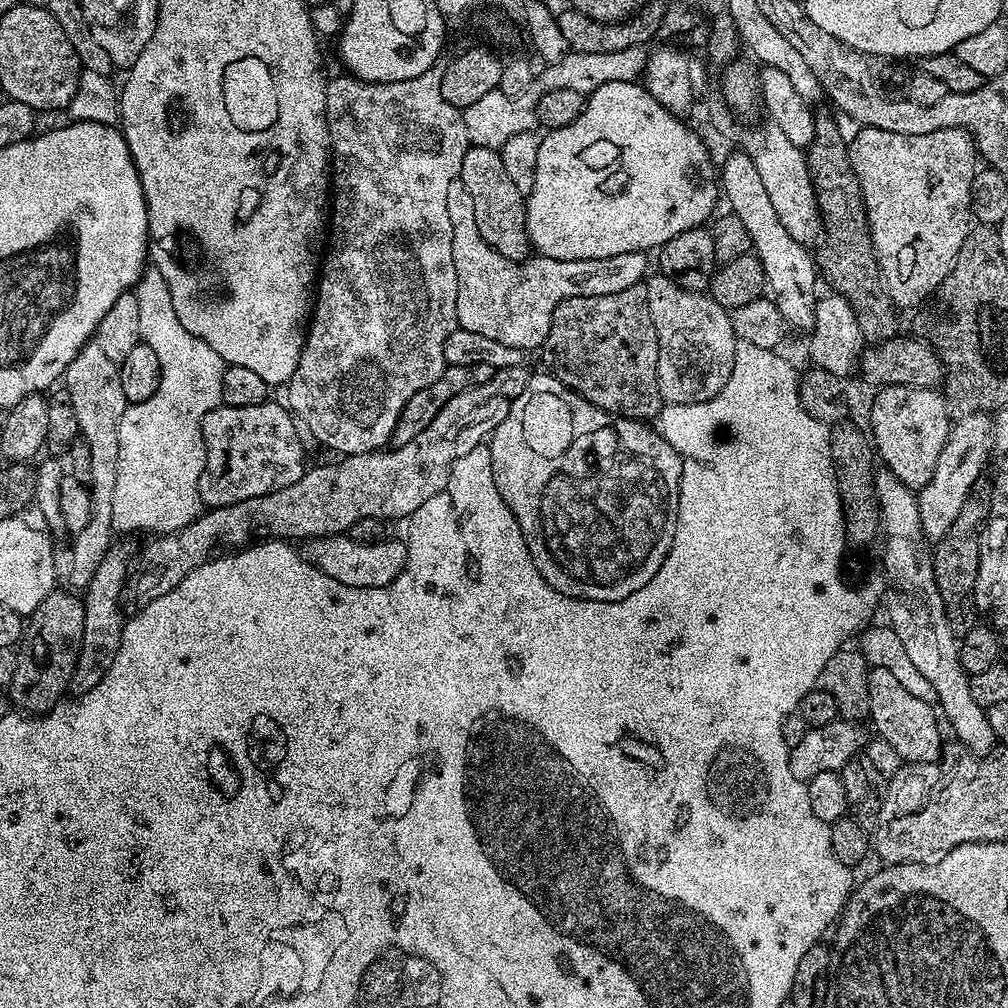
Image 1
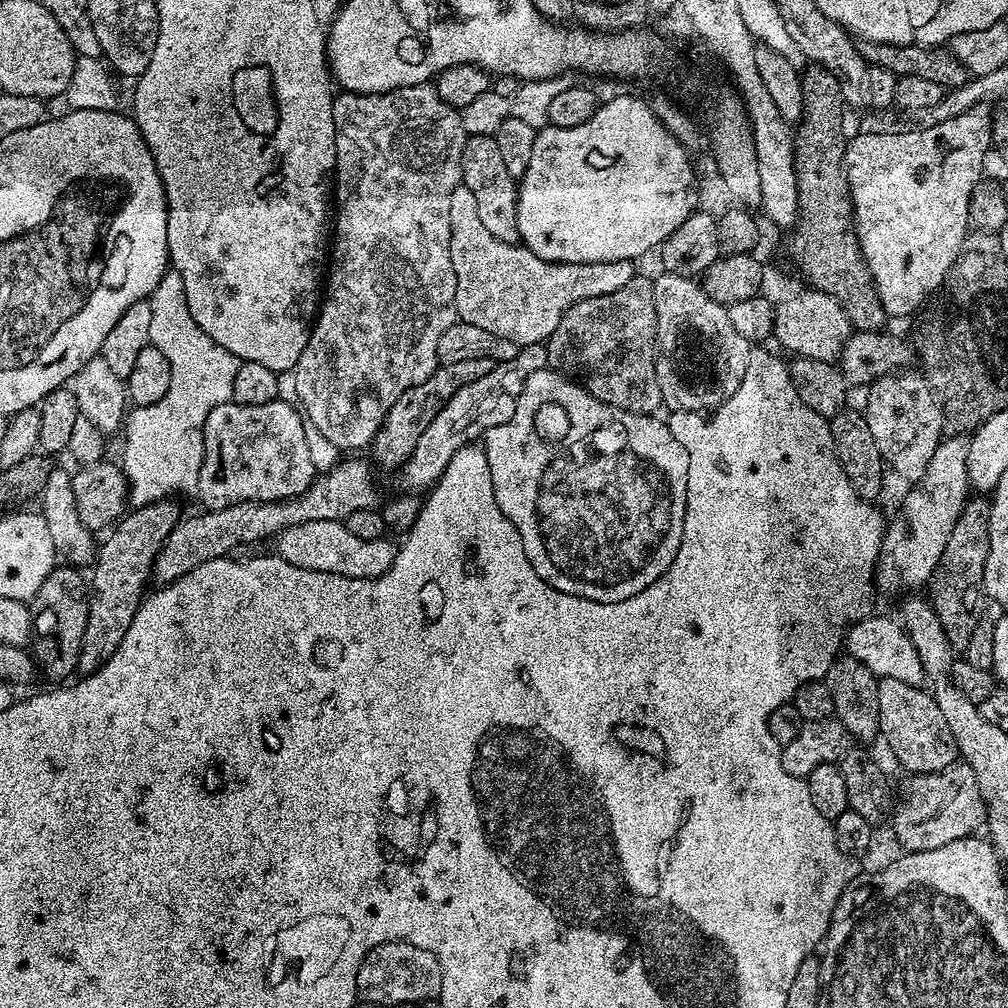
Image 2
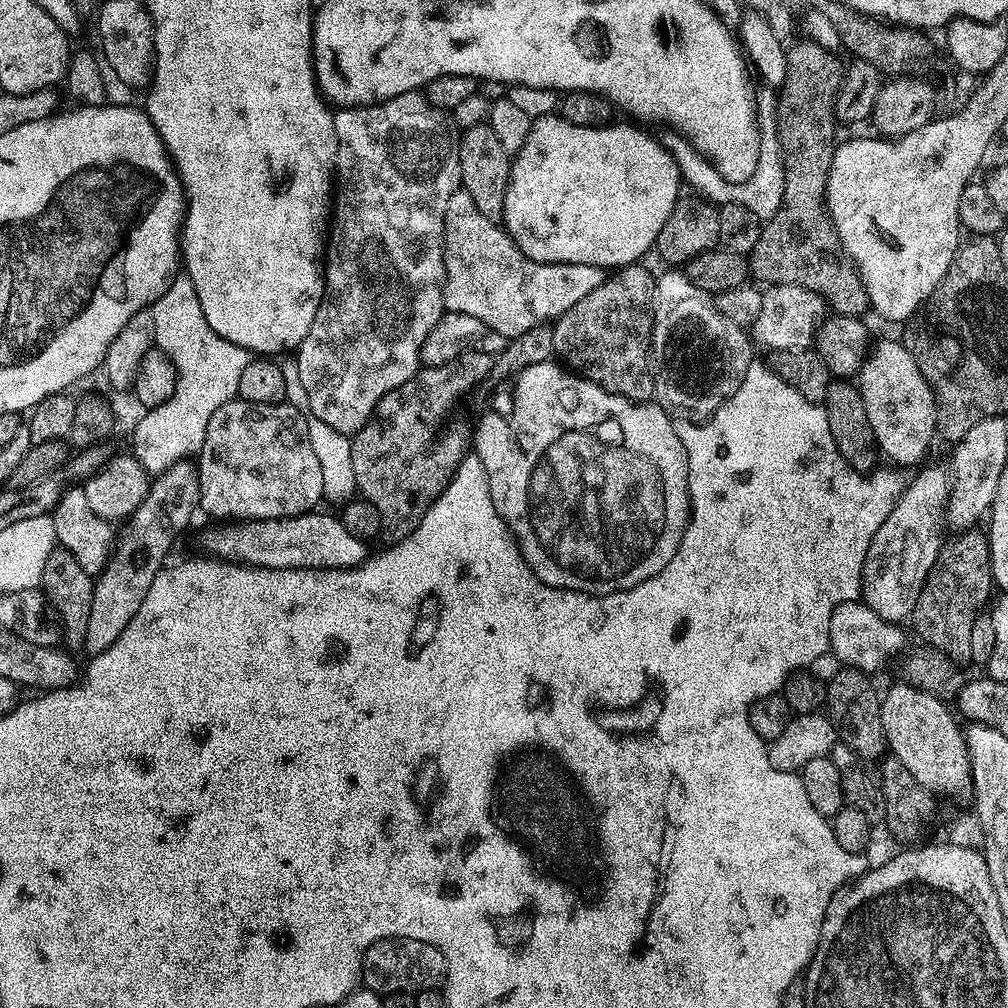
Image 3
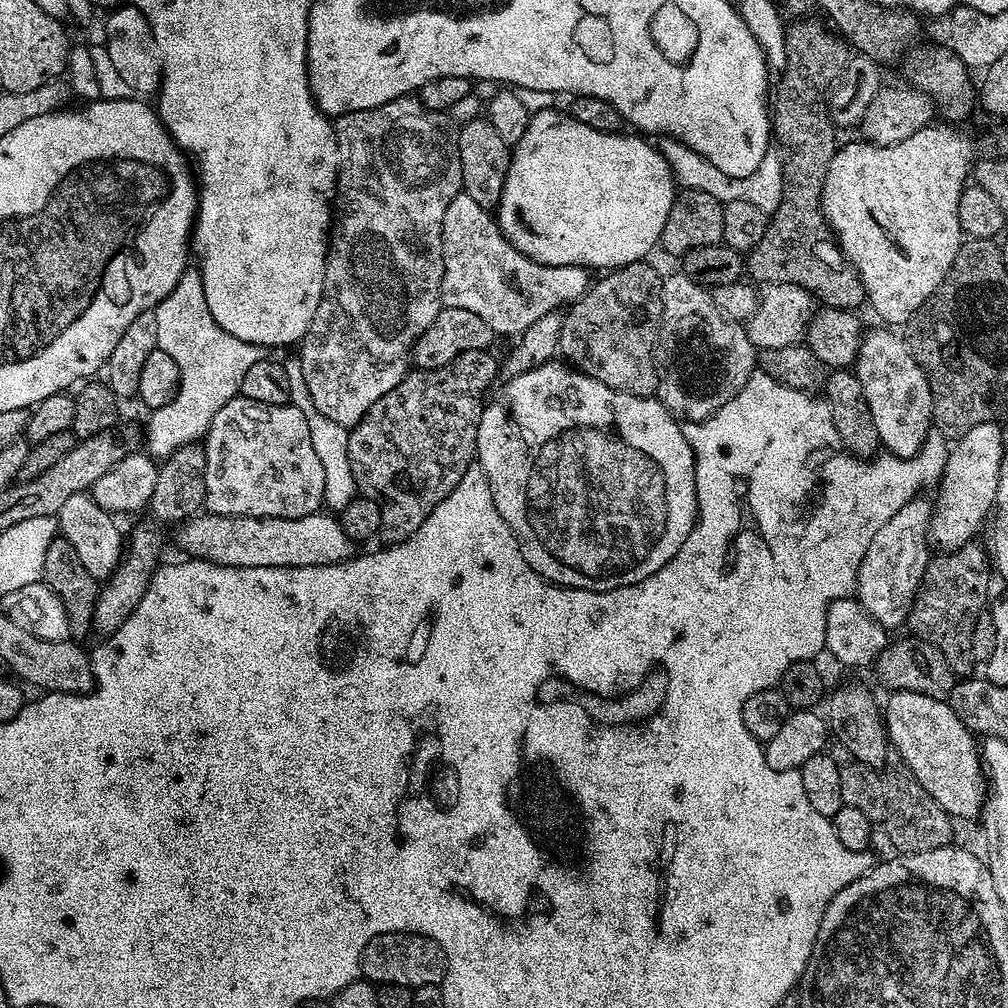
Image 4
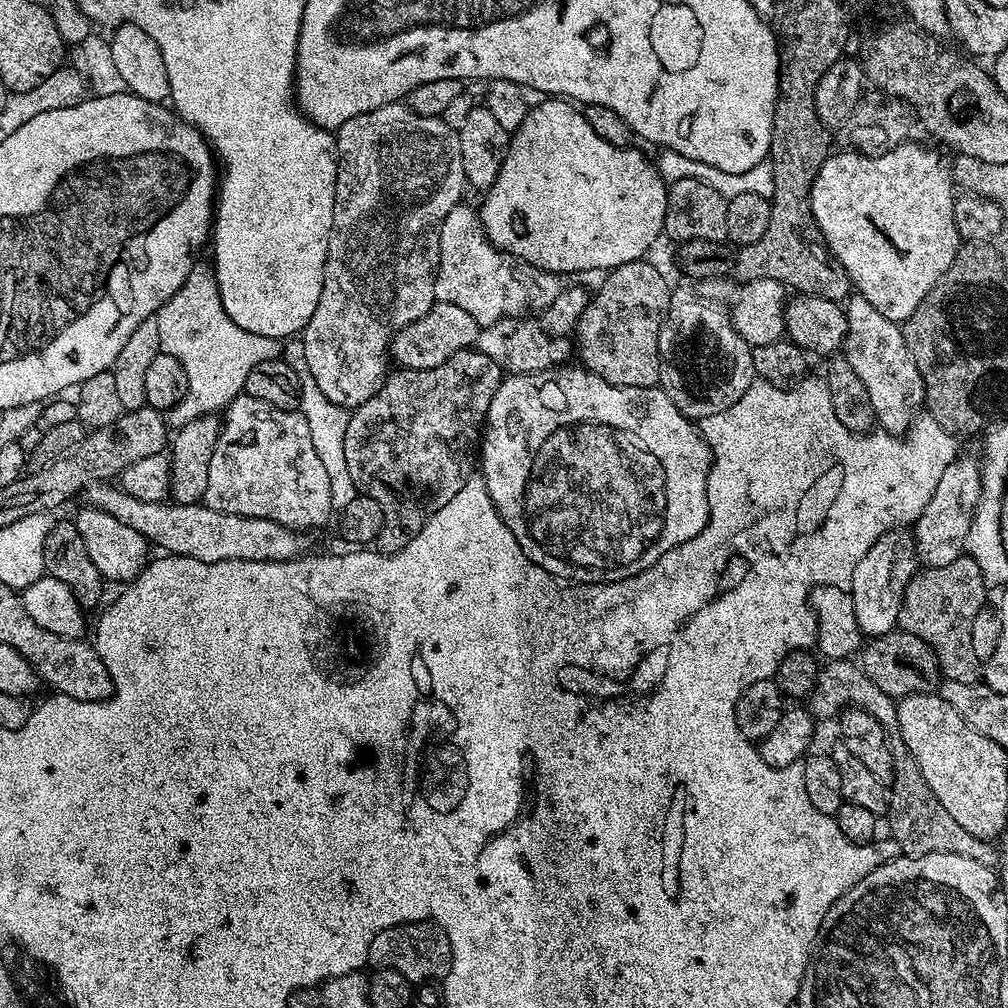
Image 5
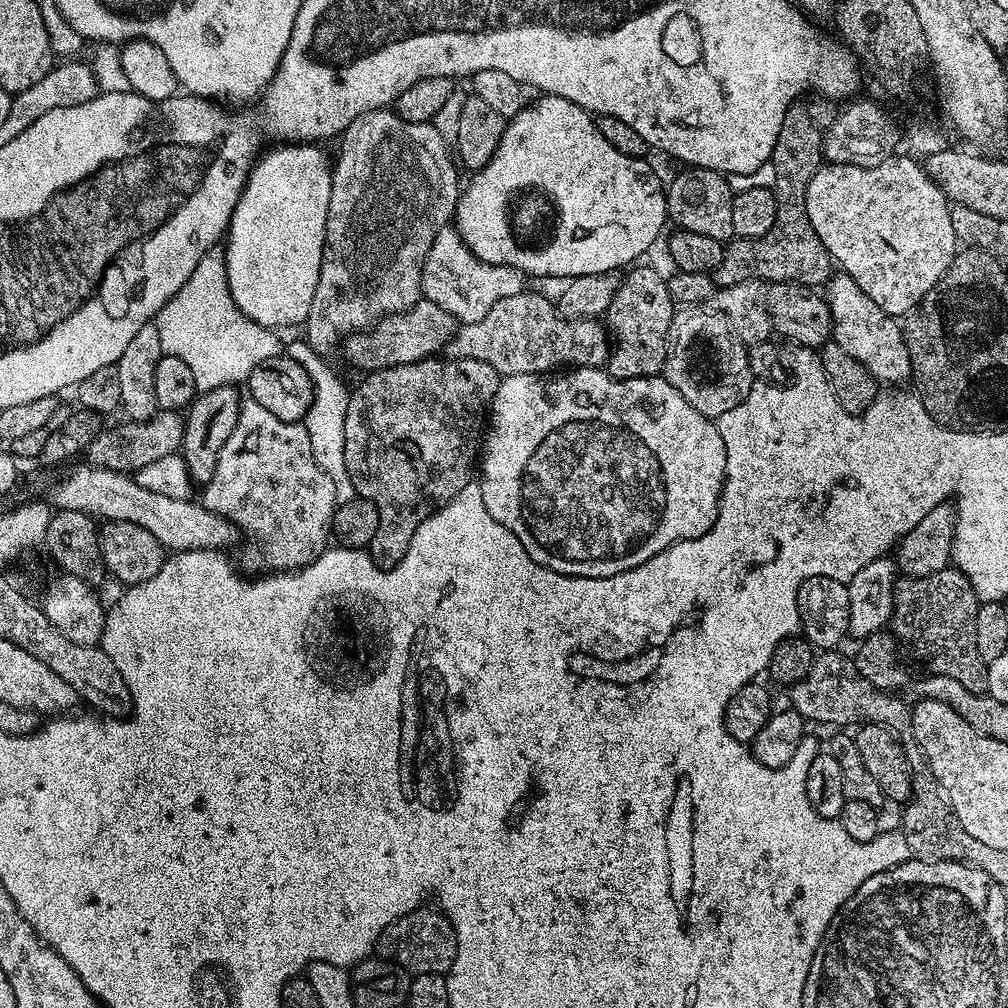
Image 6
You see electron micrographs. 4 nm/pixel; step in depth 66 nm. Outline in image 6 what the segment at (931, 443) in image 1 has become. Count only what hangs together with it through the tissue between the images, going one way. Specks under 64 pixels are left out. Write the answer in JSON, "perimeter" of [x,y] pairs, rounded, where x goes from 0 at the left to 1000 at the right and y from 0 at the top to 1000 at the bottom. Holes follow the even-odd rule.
{"perimeter":[[[830,269],[822,277],[819,283],[819,297],[825,313],[824,336],[827,340],[835,343],[835,347],[839,347],[843,355],[855,359],[855,363],[859,363],[859,367],[863,367],[863,371],[874,382],[896,382],[893,380],[904,374],[905,364],[890,314],[879,313],[875,304],[870,304],[864,296],[859,296],[859,292],[855,292],[855,284],[851,284],[847,276],[835,269]]]}

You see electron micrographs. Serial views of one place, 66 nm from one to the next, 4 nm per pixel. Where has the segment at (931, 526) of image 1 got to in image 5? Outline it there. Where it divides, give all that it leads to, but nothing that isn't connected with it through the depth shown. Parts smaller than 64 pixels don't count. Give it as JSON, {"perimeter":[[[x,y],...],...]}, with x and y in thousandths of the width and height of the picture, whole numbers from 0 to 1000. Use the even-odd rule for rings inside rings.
{"perimeter":[[[904,527],[879,528],[863,542],[863,546],[859,546],[859,554],[851,558],[843,580],[847,610],[851,612],[851,621],[858,632],[874,631],[892,620],[899,581],[910,566],[909,537]]]}

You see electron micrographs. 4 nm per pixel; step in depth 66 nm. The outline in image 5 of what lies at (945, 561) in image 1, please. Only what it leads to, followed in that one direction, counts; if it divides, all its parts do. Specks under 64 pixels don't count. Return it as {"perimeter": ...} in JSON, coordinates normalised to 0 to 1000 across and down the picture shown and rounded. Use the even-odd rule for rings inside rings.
{"perimeter":[[[957,550],[957,551],[955,551],[955,552],[952,552],[952,553],[951,553],[951,554],[949,554],[949,555],[948,555],[948,556],[947,556],[947,557],[946,557],[946,558],[942,558],[942,562],[931,562],[931,563],[930,563],[930,563],[917,563],[917,564],[916,564],[916,566],[917,566],[917,567],[918,567],[918,568],[919,568],[919,573],[917,573],[917,577],[913,577],[913,579],[919,579],[919,581],[921,581],[921,583],[923,583],[923,587],[921,587],[921,589],[923,589],[923,591],[921,591],[921,597],[919,597],[919,595],[917,595],[917,601],[921,601],[921,603],[917,603],[917,605],[913,605],[913,603],[905,603],[905,607],[893,607],[893,618],[892,618],[892,622],[893,622],[893,623],[894,623],[894,624],[896,624],[896,626],[898,626],[898,627],[902,627],[902,628],[903,628],[903,629],[907,629],[907,630],[908,630],[908,631],[910,631],[910,632],[911,632],[911,633],[915,633],[915,634],[916,634],[916,635],[918,635],[918,636],[919,636],[919,638],[921,638],[921,640],[923,640],[923,641],[924,641],[924,643],[928,643],[928,645],[929,645],[929,650],[930,650],[930,651],[932,651],[932,652],[934,652],[934,653],[935,653],[935,655],[936,655],[936,658],[937,658],[937,660],[936,660],[936,663],[935,663],[935,667],[936,667],[936,670],[937,670],[937,671],[938,671],[938,672],[940,672],[940,673],[943,673],[943,674],[946,674],[946,675],[949,675],[949,676],[950,676],[950,677],[958,677],[958,678],[959,678],[959,679],[966,679],[966,678],[969,678],[969,676],[971,676],[971,675],[972,675],[972,674],[973,674],[973,671],[974,671],[974,667],[973,667],[973,664],[972,664],[972,663],[971,663],[971,662],[970,662],[970,656],[969,656],[969,653],[968,653],[968,650],[966,650],[966,648],[965,648],[965,647],[964,647],[964,638],[963,638],[963,637],[962,637],[962,625],[963,625],[963,624],[964,624],[964,622],[965,622],[965,621],[966,621],[966,613],[970,613],[970,609],[971,609],[971,608],[972,608],[972,606],[973,606],[973,605],[974,605],[974,604],[975,604],[975,603],[977,603],[977,602],[978,602],[978,595],[976,595],[976,586],[978,586],[978,580],[977,580],[977,577],[976,577],[976,570],[975,570],[975,569],[974,569],[974,565],[973,565],[973,564],[972,564],[972,563],[971,563],[971,562],[970,562],[970,558],[966,558],[966,556],[965,556],[965,554],[964,554],[964,552],[962,552],[962,551],[959,551],[959,550]],[[948,623],[952,623],[952,639],[953,639],[953,643],[952,643],[952,639],[951,639],[951,637],[950,637],[950,636],[948,636],[948,635],[944,635],[944,634],[946,634],[946,633],[947,633],[947,631],[948,631]],[[951,643],[952,643],[952,655],[948,655],[948,651],[947,651],[947,649],[946,649],[946,648],[944,648],[944,647],[948,647],[948,646],[950,646],[950,645],[951,645]],[[968,662],[969,662],[969,663],[968,663]]]}

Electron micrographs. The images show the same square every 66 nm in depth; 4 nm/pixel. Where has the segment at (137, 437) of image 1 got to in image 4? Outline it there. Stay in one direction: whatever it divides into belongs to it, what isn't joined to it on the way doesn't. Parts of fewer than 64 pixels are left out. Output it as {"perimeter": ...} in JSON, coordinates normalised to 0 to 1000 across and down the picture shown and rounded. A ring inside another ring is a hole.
{"perimeter":[[[193,265],[184,266],[183,271],[177,276],[177,284],[161,296],[161,300],[155,303],[155,318],[157,319],[157,339],[156,345],[160,345],[173,359],[177,359],[177,371],[179,372],[179,382],[177,391],[173,399],[169,399],[160,405],[150,406],[147,417],[147,429],[145,425],[145,448],[152,454],[162,454],[170,451],[173,445],[180,444],[183,440],[195,439],[197,431],[205,430],[208,419],[224,399],[231,397],[238,392],[240,375],[252,359],[263,356],[263,346],[256,341],[240,339],[240,335],[232,335],[232,331],[224,331],[216,319],[212,319],[212,312],[208,312],[208,304],[204,304],[204,292],[200,288],[200,276]]]}

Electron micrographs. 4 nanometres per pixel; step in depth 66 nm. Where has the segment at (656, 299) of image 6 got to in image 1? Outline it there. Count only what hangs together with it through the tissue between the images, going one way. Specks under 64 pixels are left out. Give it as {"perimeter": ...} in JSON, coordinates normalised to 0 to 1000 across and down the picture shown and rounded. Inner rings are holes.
{"perimeter":[[[638,281],[624,284],[622,288],[613,288],[613,292],[597,292],[596,294],[570,294],[564,298],[559,298],[550,308],[550,315],[546,319],[546,331],[542,331],[534,352],[540,356],[543,368],[552,376],[553,381],[560,381],[566,389],[572,389],[576,397],[584,403],[596,405],[604,413],[616,413],[624,419],[647,419],[655,412],[657,398],[653,387],[653,331],[649,327],[649,315],[645,315],[645,300],[643,299],[643,287]]]}

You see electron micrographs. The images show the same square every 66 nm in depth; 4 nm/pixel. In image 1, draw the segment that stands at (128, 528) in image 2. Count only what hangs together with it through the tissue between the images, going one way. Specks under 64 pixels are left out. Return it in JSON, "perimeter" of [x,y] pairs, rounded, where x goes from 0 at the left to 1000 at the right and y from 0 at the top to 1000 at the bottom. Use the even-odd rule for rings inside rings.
{"perimeter":[[[112,539],[101,554],[97,565],[93,565],[87,582],[82,584],[83,620],[81,621],[81,637],[79,638],[75,667],[71,671],[69,680],[70,686],[72,688],[75,686],[76,691],[84,690],[89,685],[96,683],[97,677],[101,677],[105,665],[109,665],[109,661],[117,649],[121,625],[125,618],[125,607],[121,602],[121,592],[129,566],[129,553],[132,548],[133,544],[127,540]]]}

